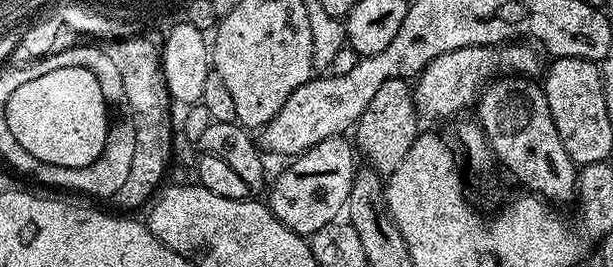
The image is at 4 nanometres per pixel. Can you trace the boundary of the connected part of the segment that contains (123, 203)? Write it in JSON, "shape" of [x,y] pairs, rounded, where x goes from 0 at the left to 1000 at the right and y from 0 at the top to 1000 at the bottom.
{"shape":[[[217,135],[206,146],[175,146],[166,157],[173,184],[181,184],[181,206],[194,251],[194,311],[197,311],[197,356],[201,386],[178,412],[178,446],[191,446],[214,468],[214,513],[217,513],[217,581],[214,581],[214,640],[207,648],[207,678],[197,685],[179,738],[181,768],[196,768],[196,787],[214,790],[225,768],[238,772],[254,734],[261,704],[274,618],[279,607],[281,551],[281,438],[279,397],[282,390],[279,348],[272,337],[269,281],[261,247],[254,247],[253,195],[248,184],[251,150],[238,135]]]}

